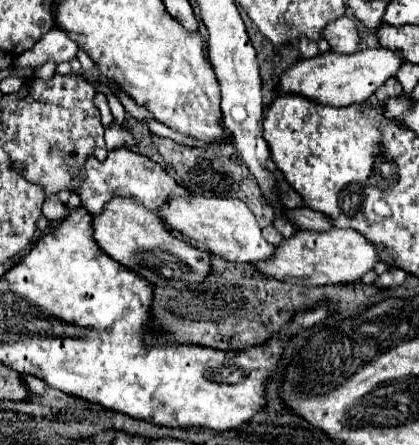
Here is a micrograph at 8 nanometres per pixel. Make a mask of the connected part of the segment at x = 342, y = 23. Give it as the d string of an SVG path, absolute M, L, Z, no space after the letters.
M341 16L339 20L325 26L323 38L331 44L333 52L341 52L341 54L351 54L359 50L359 44L361 44L357 24L347 16Z

